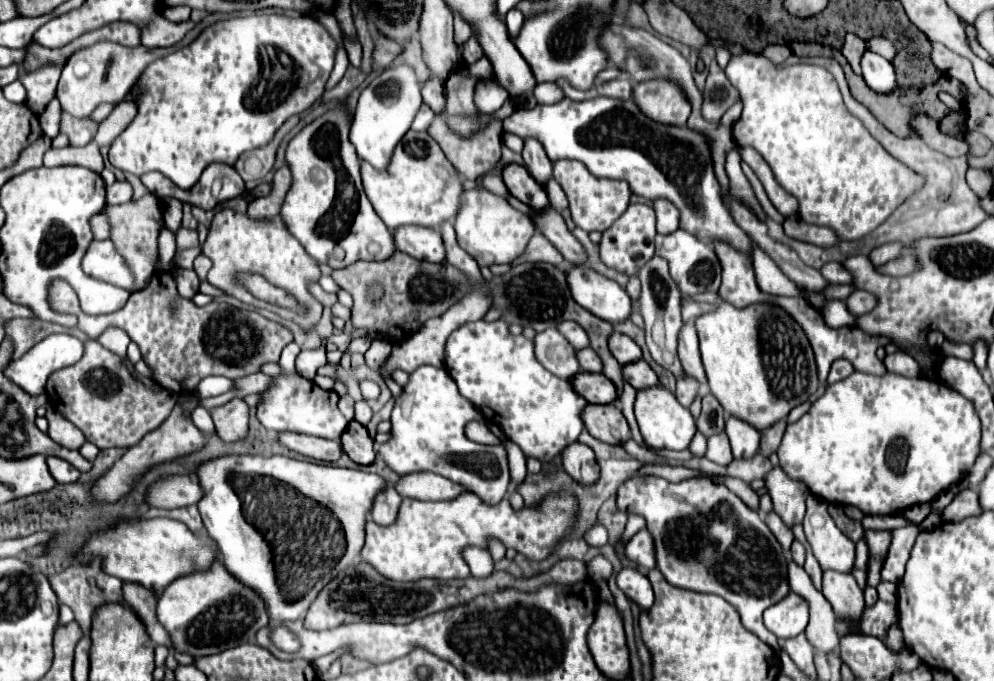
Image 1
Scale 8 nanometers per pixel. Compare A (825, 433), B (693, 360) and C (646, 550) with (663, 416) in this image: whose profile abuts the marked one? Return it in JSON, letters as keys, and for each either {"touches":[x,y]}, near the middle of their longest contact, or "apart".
{"A":"apart","B":"apart","C":"apart"}

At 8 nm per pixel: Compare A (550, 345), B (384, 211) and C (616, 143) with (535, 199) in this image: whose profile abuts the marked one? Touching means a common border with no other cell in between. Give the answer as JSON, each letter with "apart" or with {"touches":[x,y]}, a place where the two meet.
{"A":"apart","B":"apart","C":"apart"}

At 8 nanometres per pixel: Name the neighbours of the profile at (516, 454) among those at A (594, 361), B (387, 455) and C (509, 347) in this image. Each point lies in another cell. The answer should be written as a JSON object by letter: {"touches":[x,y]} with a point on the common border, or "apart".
{"A":"apart","B":{"touches":[508,462]},"C":{"touches":[517,445]}}

